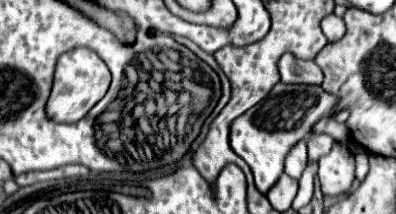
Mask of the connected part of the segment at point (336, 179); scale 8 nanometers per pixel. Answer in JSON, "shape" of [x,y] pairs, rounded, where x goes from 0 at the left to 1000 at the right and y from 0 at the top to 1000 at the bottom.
{"shape":[[[843,673],[833,720],[808,738],[803,841],[818,916],[874,907],[894,850],[894,720],[859,673]]]}

